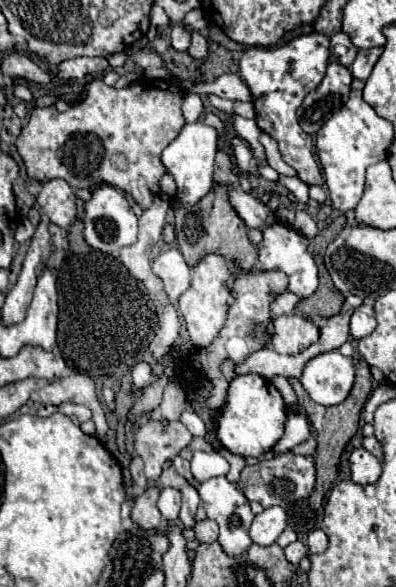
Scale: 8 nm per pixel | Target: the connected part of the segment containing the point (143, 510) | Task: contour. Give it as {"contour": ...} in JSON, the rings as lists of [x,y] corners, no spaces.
{"contour":[[[149,487],[145,493],[141,493],[131,509],[131,519],[143,527],[143,529],[155,529],[161,525],[161,513],[157,509],[157,499],[159,499],[159,489]]]}

